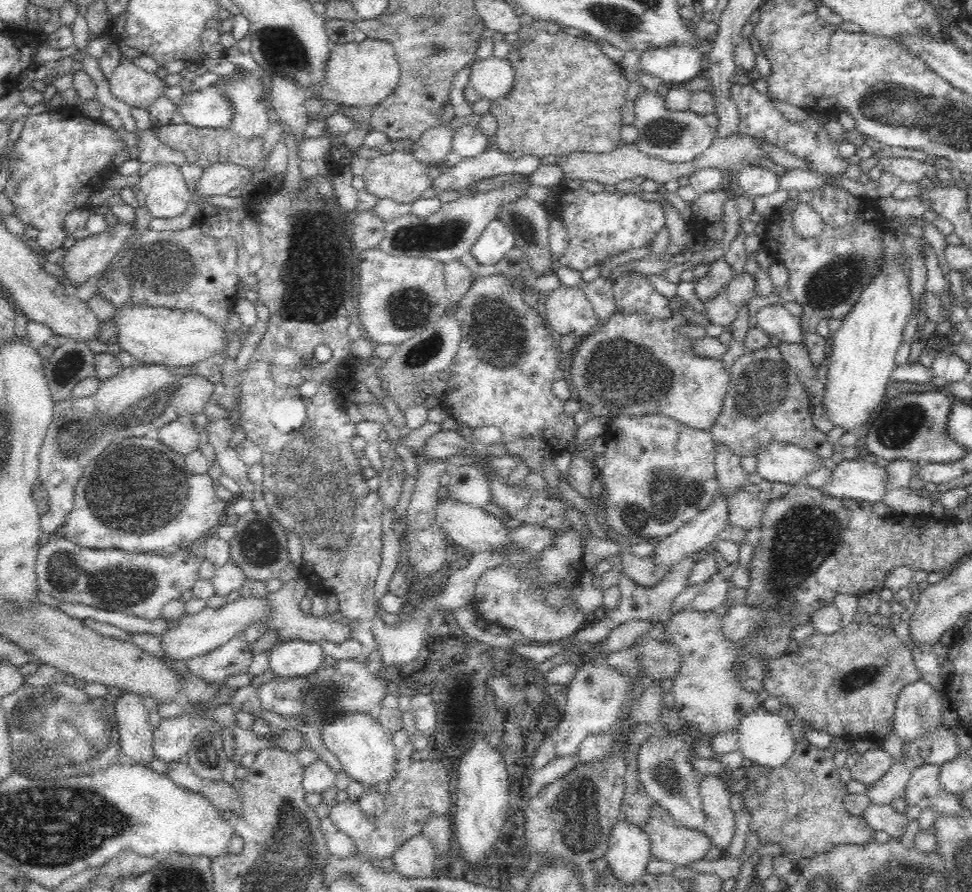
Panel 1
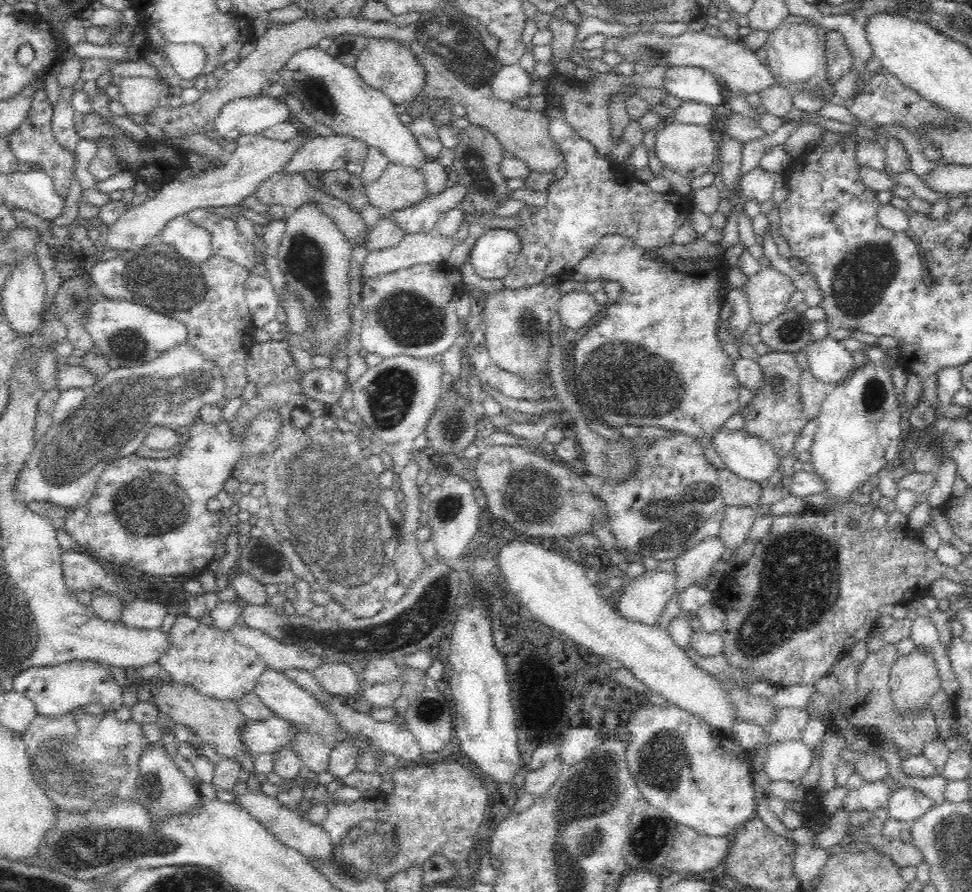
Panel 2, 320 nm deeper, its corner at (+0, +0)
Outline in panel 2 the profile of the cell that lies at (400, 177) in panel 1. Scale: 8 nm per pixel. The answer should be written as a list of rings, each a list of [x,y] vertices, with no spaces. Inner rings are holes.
[[[388,164],[378,177],[365,185],[369,204],[382,211],[394,212],[408,208],[427,195],[421,171],[400,164]]]

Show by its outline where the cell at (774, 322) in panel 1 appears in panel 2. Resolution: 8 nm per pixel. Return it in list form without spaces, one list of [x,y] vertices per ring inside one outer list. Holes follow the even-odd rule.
[[[810,336],[801,351],[808,358],[809,371],[821,382],[832,385],[852,371],[851,351],[833,338],[812,339]]]

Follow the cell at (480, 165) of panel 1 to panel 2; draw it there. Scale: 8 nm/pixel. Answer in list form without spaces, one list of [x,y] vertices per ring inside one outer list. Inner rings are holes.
[[[454,184],[452,188],[446,187],[437,193],[427,193],[412,206],[388,213],[388,215],[396,219],[398,227],[404,233],[432,231],[435,229],[436,219],[443,212],[456,208],[465,198],[464,193],[465,189],[460,184]]]

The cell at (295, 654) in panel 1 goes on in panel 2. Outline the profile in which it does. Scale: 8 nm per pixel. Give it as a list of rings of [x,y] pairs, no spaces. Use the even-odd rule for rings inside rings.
[[[324,662],[308,671],[327,694],[340,697],[348,703],[354,700],[362,685],[360,676],[344,663]]]

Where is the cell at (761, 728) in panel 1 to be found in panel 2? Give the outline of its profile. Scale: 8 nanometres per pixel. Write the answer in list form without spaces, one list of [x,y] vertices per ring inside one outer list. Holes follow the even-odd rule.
[[[768,738],[766,743],[765,772],[771,782],[800,781],[811,766],[812,749],[801,739],[773,741]]]

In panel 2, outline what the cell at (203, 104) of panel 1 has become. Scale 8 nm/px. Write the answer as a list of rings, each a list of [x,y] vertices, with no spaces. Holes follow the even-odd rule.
[[[270,96],[241,97],[230,100],[217,112],[213,130],[222,142],[235,141],[240,136],[260,135],[279,122],[295,122],[287,105]]]

